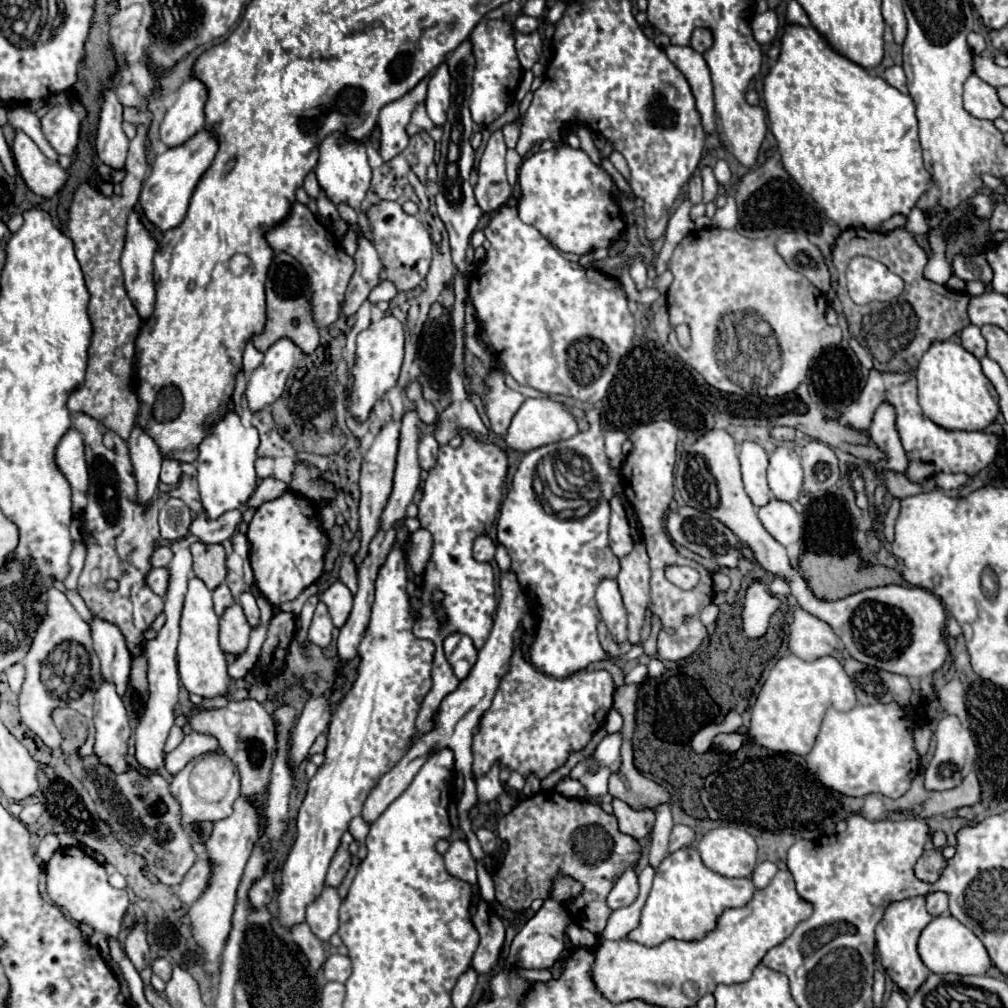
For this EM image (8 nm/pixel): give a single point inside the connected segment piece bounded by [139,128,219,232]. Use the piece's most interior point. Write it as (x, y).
(165, 197)

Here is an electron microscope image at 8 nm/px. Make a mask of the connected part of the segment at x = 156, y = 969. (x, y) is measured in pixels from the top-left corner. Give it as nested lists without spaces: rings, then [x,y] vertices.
[[[155,958],[151,962],[151,970],[153,974],[157,974],[163,982],[167,982],[171,978],[171,962],[167,958]]]

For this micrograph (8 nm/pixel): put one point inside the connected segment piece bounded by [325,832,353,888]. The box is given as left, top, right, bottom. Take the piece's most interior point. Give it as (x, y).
(341, 863)

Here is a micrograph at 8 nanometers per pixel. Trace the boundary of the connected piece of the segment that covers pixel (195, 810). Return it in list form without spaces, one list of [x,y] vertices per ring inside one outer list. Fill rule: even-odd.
[[[237,776],[233,778],[231,790],[225,794],[225,798],[221,802],[203,802],[197,796],[175,796],[175,800],[181,806],[181,826],[185,828],[185,826],[191,826],[191,824],[197,824],[203,820],[215,822],[215,820],[227,818],[231,814],[231,808],[233,808],[233,802],[237,800],[237,796],[239,796]]]

